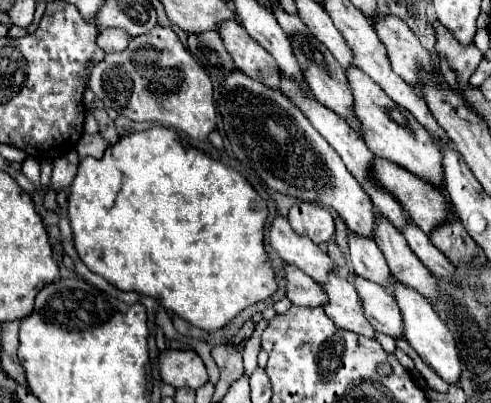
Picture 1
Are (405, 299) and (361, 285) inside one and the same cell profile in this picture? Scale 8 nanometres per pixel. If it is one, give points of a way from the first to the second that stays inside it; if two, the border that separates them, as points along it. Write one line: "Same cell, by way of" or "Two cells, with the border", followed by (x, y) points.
Two cells, with the border (387, 288), (387, 290), (392, 294), (393, 300), (396, 301), (397, 308), (400, 310), (403, 337)

